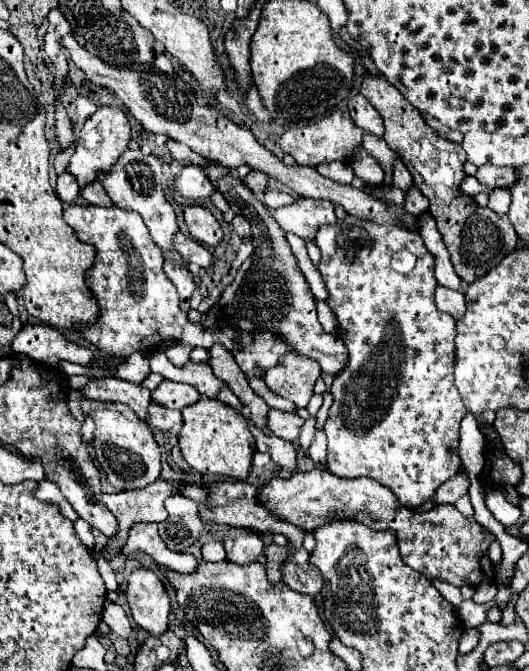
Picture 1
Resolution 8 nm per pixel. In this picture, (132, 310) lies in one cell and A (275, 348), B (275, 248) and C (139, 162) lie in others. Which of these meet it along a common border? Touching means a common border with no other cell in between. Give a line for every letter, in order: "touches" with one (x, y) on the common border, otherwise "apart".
A: touches (238, 342)
B: touches (208, 331)
C: touches (143, 223)

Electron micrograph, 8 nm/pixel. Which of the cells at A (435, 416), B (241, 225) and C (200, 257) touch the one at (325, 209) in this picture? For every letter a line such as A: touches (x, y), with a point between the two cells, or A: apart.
A: touches (324, 225)
B: apart
C: apart

